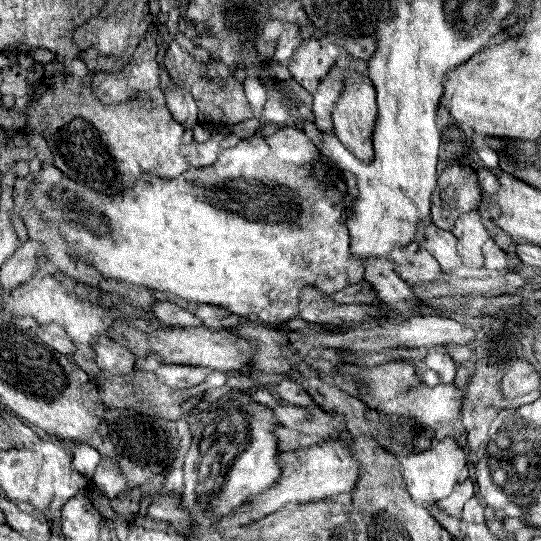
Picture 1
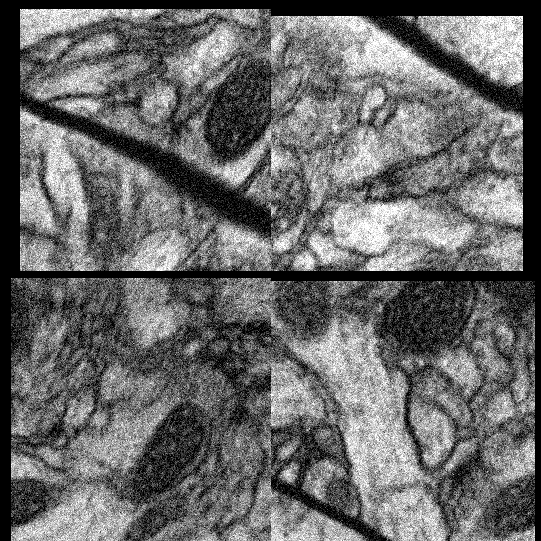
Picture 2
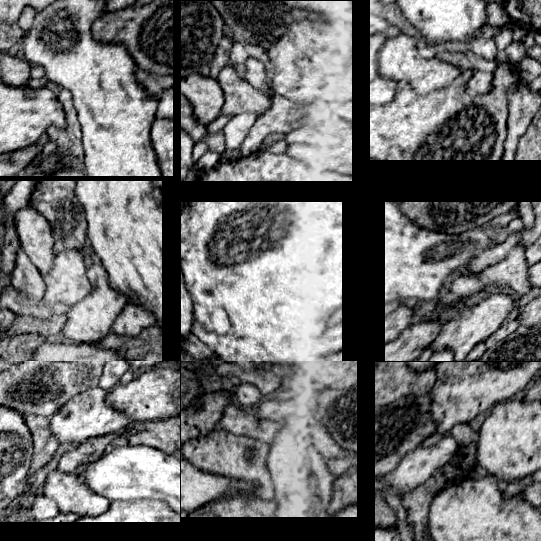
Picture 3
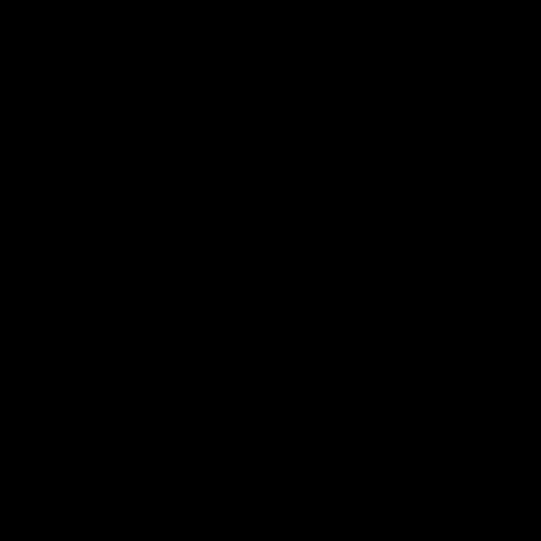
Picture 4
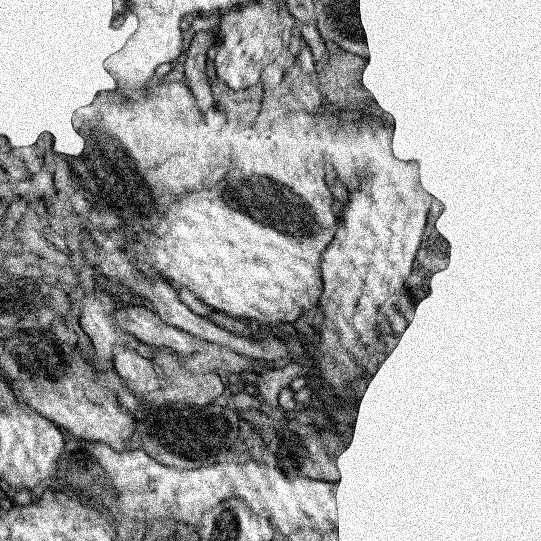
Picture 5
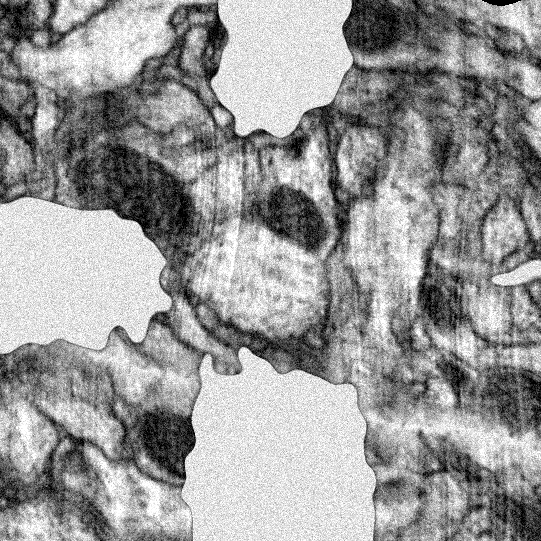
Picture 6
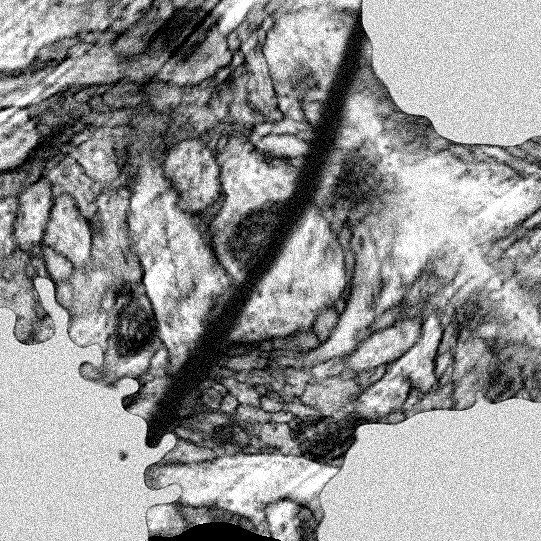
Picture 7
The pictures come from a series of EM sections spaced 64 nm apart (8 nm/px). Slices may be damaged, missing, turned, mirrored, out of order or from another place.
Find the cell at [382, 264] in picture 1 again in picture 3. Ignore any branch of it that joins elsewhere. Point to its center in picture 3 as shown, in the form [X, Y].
[130, 323]

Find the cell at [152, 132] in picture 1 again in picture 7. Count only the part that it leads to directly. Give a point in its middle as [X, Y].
[337, 164]

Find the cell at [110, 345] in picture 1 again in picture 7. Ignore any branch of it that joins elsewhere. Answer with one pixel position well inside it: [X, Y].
[383, 398]

